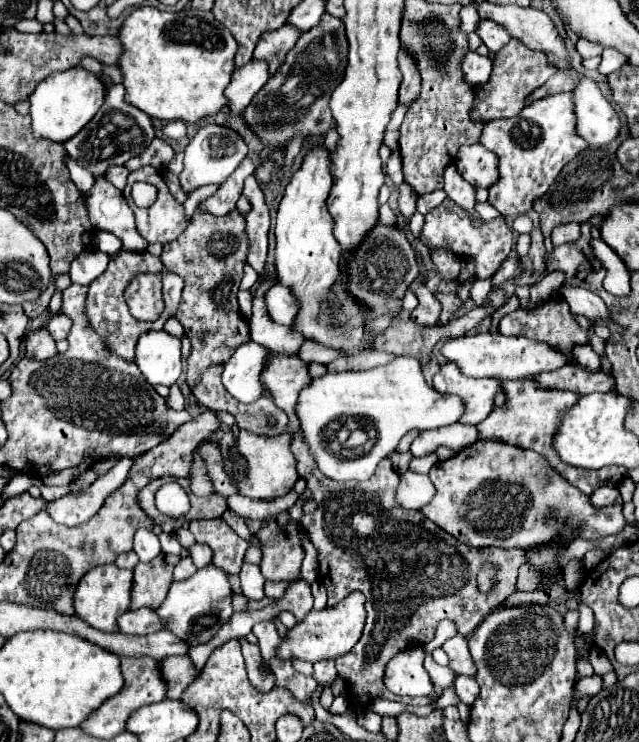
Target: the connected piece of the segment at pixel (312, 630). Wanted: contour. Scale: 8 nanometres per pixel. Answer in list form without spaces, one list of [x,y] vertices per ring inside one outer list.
[[[354,591],[350,593],[344,601],[340,601],[334,609],[324,609],[324,611],[310,611],[304,621],[296,623],[282,639],[276,649],[276,657],[280,661],[308,661],[308,663],[318,663],[324,659],[336,659],[352,649],[354,643],[358,643],[362,635],[362,627],[366,621],[366,611],[364,611],[364,595]]]

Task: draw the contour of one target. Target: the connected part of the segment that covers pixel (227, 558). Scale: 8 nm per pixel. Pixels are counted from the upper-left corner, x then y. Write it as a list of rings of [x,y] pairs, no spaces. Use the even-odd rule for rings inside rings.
[[[194,519],[190,531],[198,543],[210,545],[214,557],[212,563],[228,573],[240,573],[240,565],[246,553],[246,541],[240,539],[222,519]]]

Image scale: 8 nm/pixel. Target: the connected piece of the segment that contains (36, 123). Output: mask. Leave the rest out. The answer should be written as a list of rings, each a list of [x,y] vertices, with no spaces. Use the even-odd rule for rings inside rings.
[[[72,67],[66,71],[50,73],[30,95],[30,117],[34,135],[56,143],[74,137],[98,113],[104,103],[104,95],[106,81],[84,67]]]

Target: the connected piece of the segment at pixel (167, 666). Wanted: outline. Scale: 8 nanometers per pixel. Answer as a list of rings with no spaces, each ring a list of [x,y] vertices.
[[[188,655],[164,657],[160,665],[162,665],[162,675],[170,685],[168,699],[180,699],[186,687],[200,677],[200,669],[196,669],[194,661]]]

